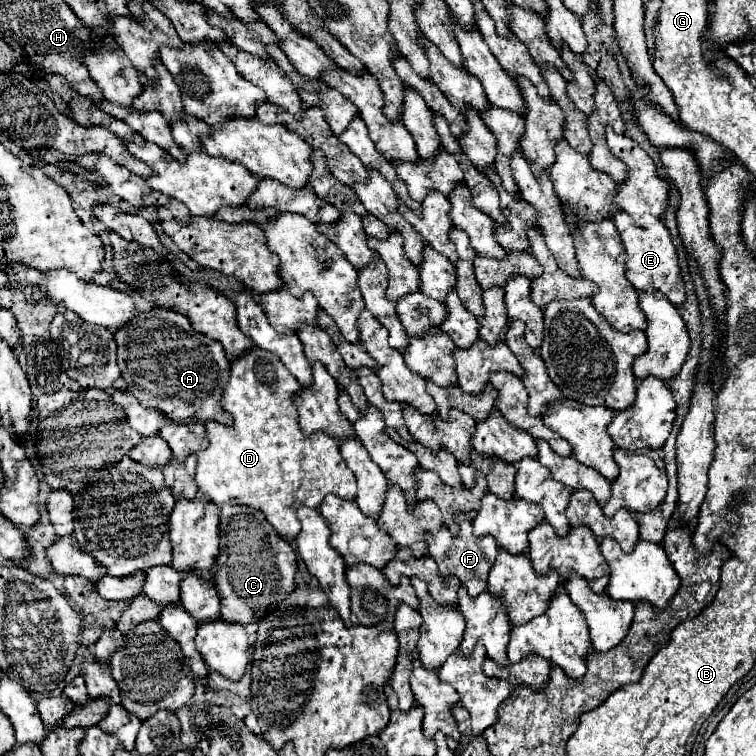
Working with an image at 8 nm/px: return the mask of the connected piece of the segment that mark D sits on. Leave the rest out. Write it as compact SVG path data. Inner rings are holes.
M252 348L252 352L240 356L232 362L230 382L222 394L222 408L234 418L234 426L222 426L218 422L206 422L206 434L210 446L204 452L198 452L198 468L196 482L204 500L222 504L244 504L254 510L264 512L266 520L274 526L280 538L292 542L300 532L300 520L296 516L296 508L308 506L318 508L328 494L336 494L344 500L354 500L356 496L356 478L348 466L342 464L340 442L330 438L328 434L320 436L304 436L298 426L298 412L294 412L294 404L290 404L290 396L298 392L298 380L282 366L278 356Z

